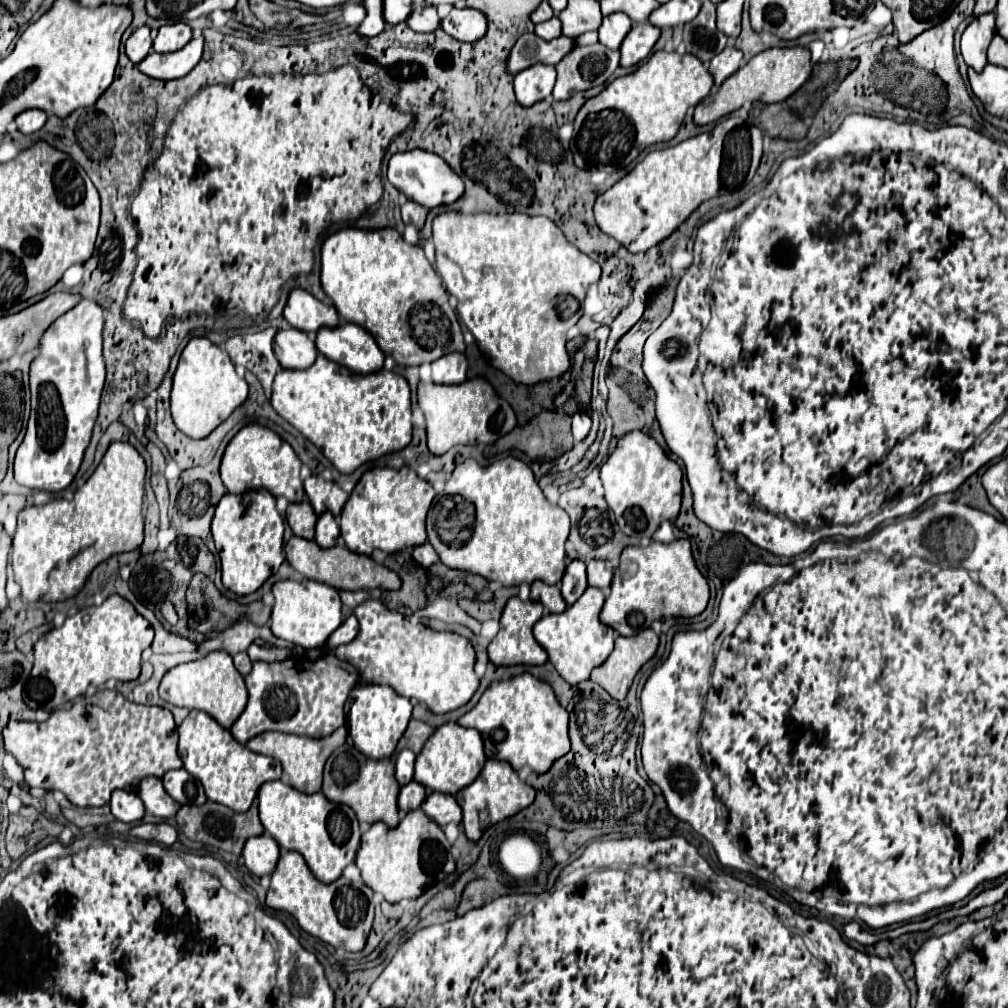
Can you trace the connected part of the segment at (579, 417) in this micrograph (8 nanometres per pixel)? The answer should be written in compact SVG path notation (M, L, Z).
M575 412L575 414L573 414L573 438L575 438L577 442L583 440L583 438L587 436L589 428L591 428L591 418L589 418L589 414L587 414L587 412Z

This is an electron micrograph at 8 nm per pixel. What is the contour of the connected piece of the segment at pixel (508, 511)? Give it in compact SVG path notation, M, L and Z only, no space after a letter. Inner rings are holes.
M507 456L485 468L475 460L465 460L453 470L443 492L445 494L439 494L427 516L427 540L447 568L467 570L487 580L497 580L503 586L517 586L521 582L531 584L535 580L549 584L561 582L565 572L565 540L569 536L569 516L563 508L549 504L531 468L523 460L517 456Z

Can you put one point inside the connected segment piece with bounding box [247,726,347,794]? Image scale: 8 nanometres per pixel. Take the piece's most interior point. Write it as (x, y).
(302, 757)

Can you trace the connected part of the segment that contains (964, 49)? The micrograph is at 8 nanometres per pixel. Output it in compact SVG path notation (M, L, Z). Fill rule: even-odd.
M995 14L975 18L961 36L961 54L967 66L981 72L987 64L987 48L995 36Z

